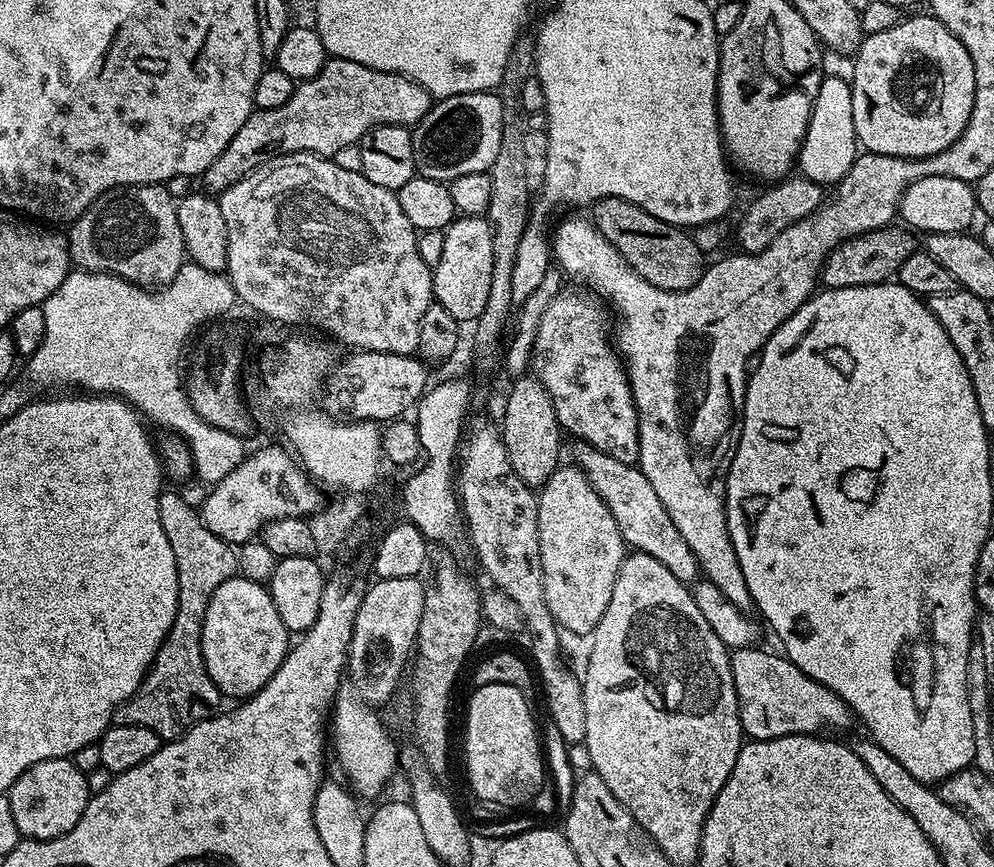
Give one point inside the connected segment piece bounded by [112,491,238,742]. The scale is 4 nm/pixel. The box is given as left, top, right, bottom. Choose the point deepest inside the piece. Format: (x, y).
(177, 692)

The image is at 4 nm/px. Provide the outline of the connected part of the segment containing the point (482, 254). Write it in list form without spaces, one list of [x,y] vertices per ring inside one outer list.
[[[461,216],[444,229],[446,243],[442,250],[442,259],[432,273],[432,295],[435,303],[446,306],[449,314],[461,322],[474,322],[486,310],[486,298],[490,298],[490,277],[494,275],[494,238],[492,227],[484,216]]]

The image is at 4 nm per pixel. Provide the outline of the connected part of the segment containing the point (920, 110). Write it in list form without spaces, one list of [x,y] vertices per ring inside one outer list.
[[[931,14],[912,16],[892,29],[865,35],[854,59],[854,130],[864,152],[933,156],[962,134],[974,106],[974,62],[941,20]]]

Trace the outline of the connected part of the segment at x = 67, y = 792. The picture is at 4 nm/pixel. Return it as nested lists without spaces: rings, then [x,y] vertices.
[[[71,759],[43,760],[38,766],[30,766],[13,782],[6,793],[10,802],[10,810],[14,810],[14,822],[18,822],[21,837],[34,840],[53,840],[66,834],[82,818],[88,805],[88,777],[73,766]]]

